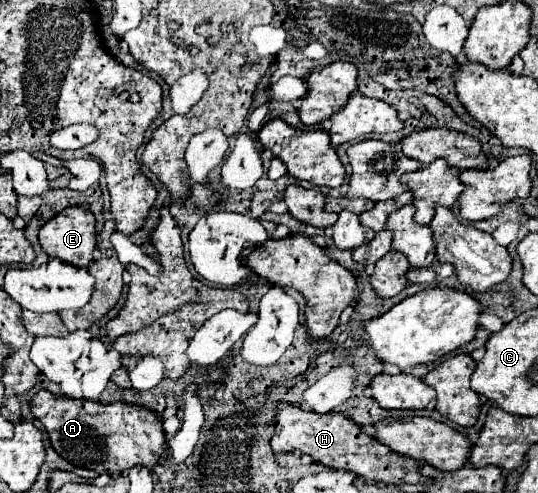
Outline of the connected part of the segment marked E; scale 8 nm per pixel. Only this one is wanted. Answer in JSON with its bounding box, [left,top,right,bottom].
[39,208,95,266]

